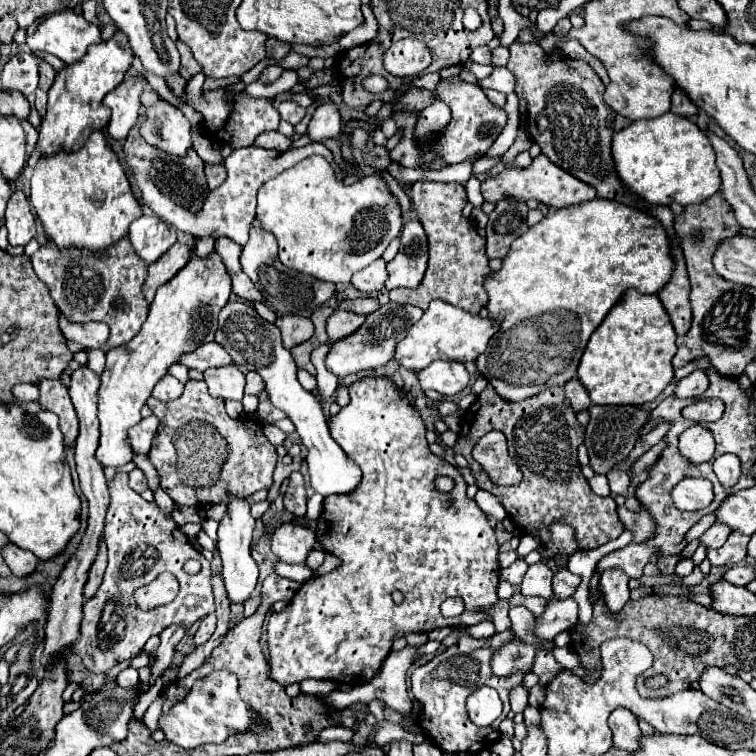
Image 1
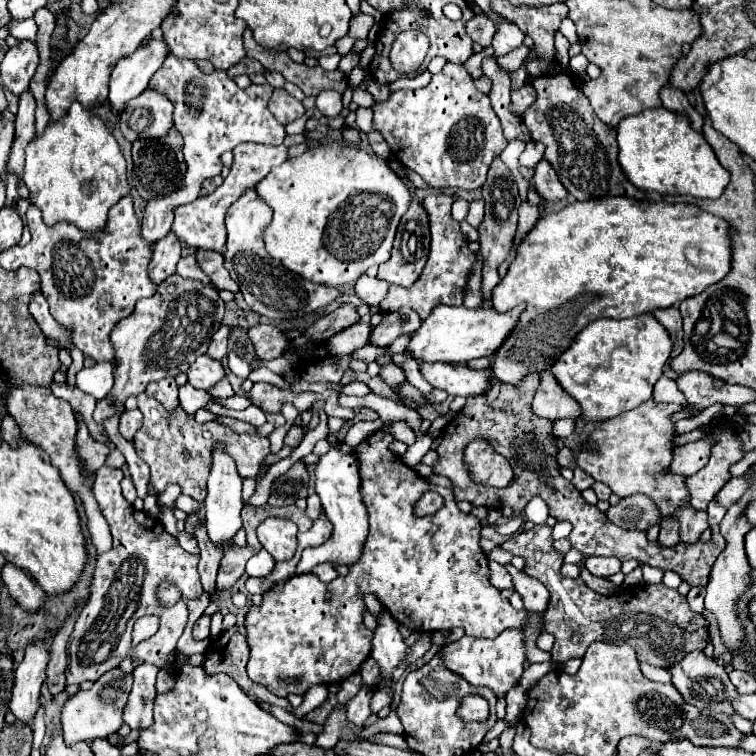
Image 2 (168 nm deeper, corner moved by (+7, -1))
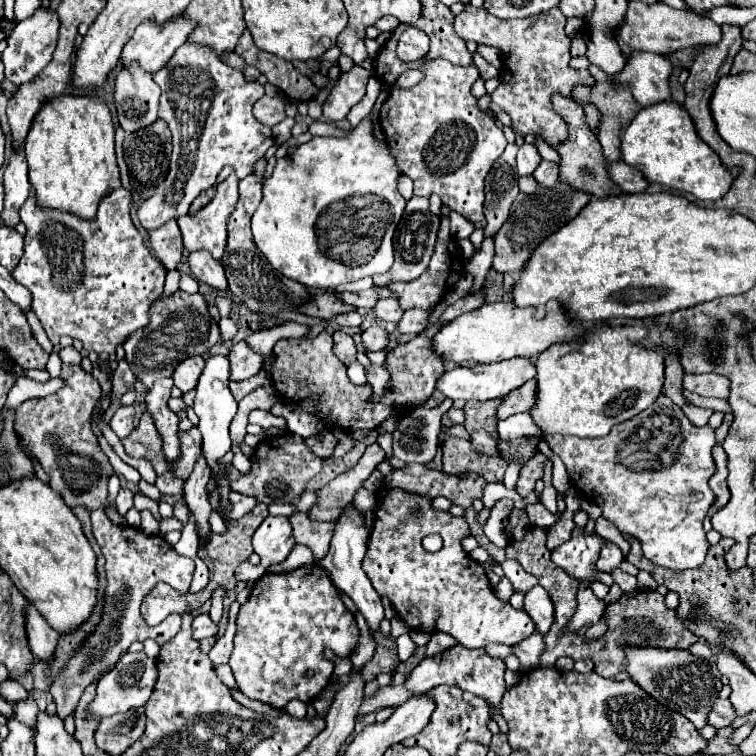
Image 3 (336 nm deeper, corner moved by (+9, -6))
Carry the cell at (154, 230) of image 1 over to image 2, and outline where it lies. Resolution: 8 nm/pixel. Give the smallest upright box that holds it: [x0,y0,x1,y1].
[142,53,286,243]

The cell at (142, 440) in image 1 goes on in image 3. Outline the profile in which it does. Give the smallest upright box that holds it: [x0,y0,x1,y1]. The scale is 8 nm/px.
[110,406,134,438]

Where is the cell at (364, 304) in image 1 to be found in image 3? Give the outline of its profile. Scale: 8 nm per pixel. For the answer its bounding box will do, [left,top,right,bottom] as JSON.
[332,330,356,366]

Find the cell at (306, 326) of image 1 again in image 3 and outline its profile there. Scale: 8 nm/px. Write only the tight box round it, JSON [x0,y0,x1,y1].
[228,340,264,382]

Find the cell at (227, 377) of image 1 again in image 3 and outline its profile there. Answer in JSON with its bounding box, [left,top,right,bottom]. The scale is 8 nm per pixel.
[174,356,206,392]

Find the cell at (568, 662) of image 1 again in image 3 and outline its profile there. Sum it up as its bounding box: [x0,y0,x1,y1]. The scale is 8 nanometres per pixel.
[484,644,514,658]

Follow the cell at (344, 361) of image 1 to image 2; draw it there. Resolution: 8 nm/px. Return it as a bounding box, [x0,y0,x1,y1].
[370,309,422,347]

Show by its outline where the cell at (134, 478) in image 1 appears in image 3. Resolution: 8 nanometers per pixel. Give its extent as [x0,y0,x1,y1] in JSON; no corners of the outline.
[116,488,132,516]

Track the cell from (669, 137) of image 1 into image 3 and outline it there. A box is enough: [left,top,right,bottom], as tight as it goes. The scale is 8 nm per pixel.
[620,102,734,200]

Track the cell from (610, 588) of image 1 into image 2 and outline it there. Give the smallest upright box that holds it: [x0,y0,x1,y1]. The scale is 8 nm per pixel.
[586,557,622,575]

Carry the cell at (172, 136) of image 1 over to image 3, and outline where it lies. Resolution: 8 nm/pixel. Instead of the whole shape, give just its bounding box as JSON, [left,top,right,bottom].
[114,68,160,134]

